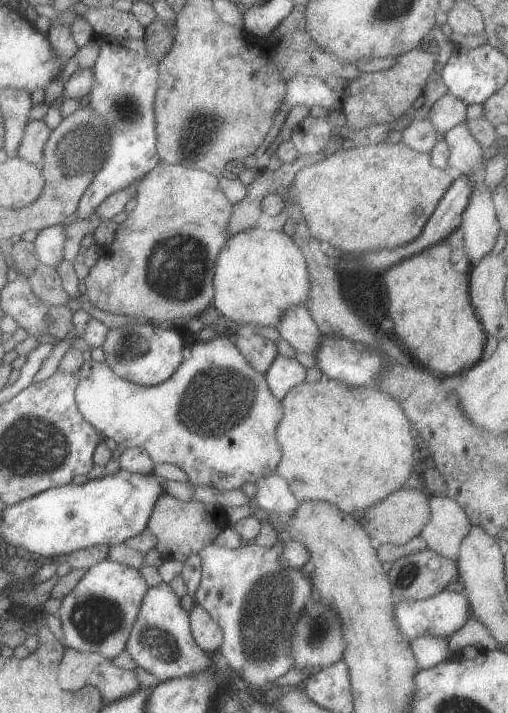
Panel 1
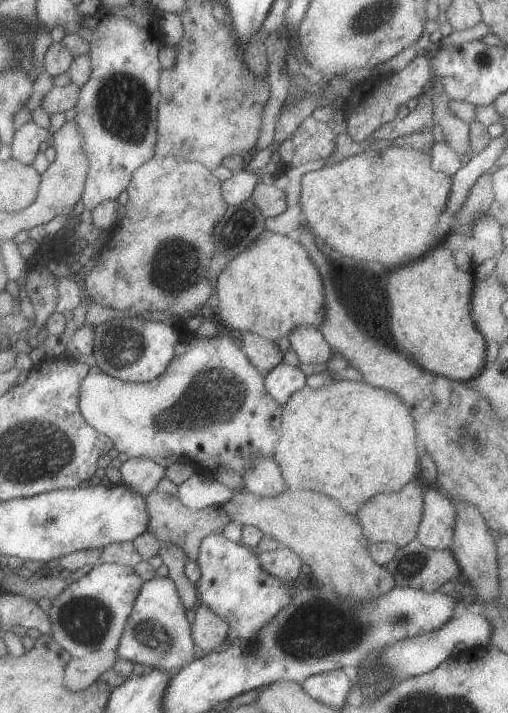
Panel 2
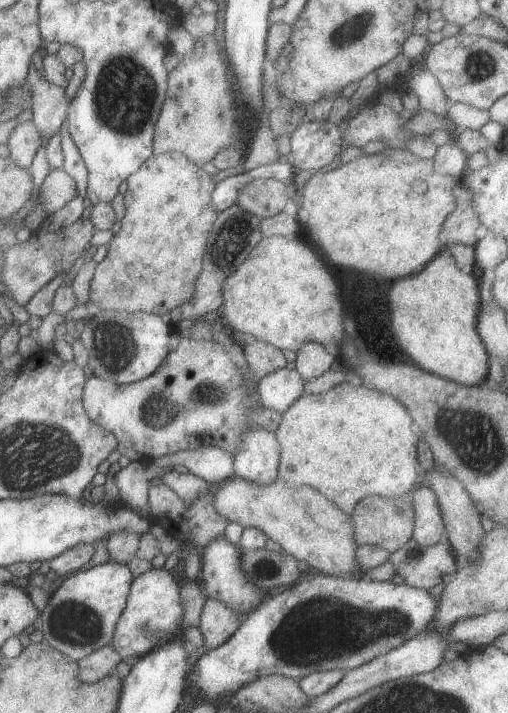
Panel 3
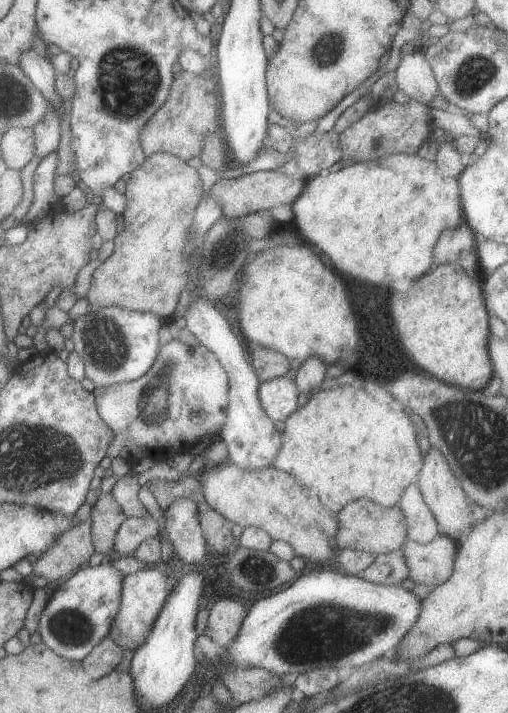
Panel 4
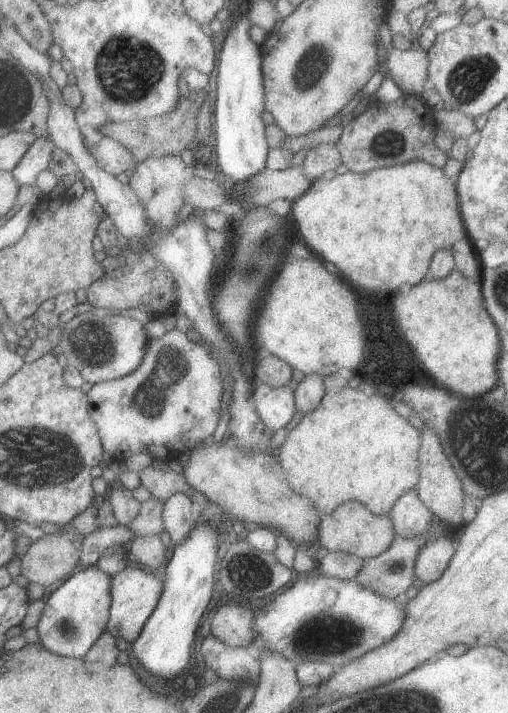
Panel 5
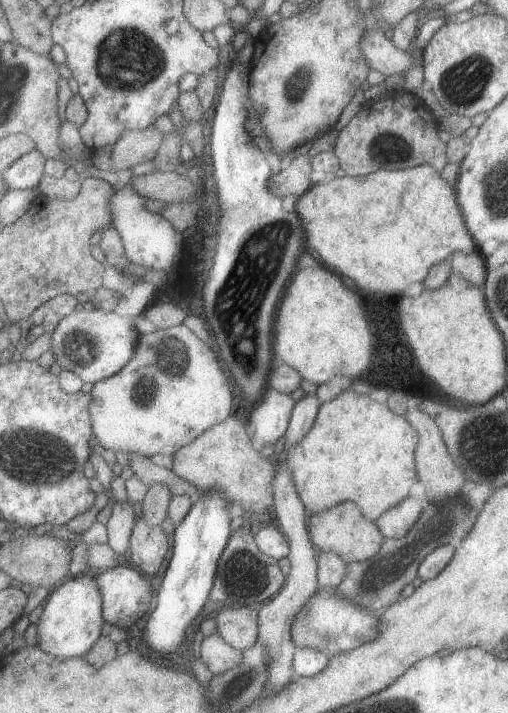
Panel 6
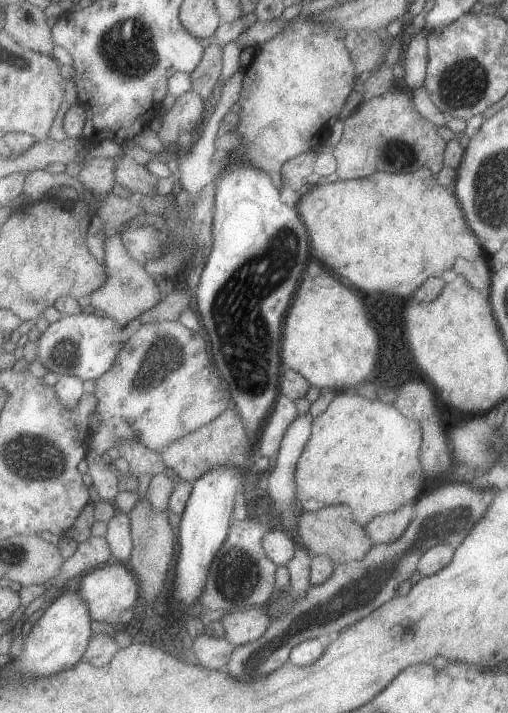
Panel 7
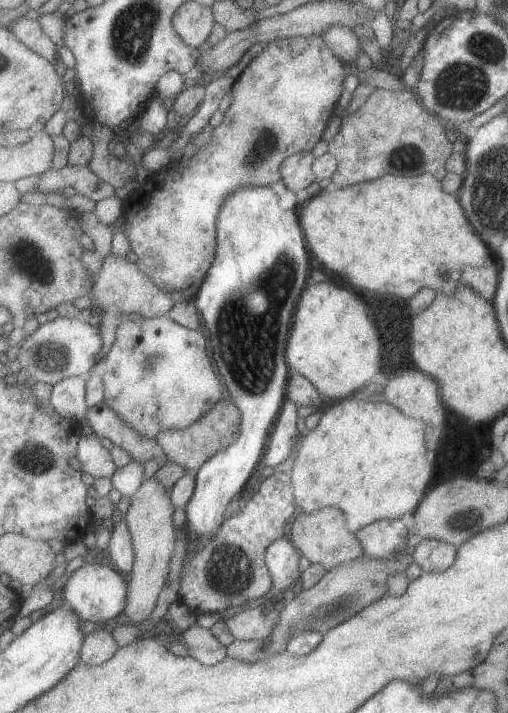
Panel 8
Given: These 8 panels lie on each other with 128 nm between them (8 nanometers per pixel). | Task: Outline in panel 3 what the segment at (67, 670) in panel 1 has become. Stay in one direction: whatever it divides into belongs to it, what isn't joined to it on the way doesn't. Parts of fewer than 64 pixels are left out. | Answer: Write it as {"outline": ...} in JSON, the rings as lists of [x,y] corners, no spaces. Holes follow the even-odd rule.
{"outline":[[[112,644],[104,646],[78,661],[80,666],[78,672],[79,680],[84,683],[97,682],[115,672],[117,664],[123,660],[124,658]]]}

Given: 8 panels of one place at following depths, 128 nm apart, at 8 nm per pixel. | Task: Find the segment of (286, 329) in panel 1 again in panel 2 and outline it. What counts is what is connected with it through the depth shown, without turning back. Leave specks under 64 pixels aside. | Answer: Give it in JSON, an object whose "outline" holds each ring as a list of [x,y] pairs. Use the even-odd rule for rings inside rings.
{"outline":[[[301,325],[294,328],[289,336],[291,348],[299,354],[302,362],[319,364],[325,362],[334,355],[334,348],[317,327]]]}

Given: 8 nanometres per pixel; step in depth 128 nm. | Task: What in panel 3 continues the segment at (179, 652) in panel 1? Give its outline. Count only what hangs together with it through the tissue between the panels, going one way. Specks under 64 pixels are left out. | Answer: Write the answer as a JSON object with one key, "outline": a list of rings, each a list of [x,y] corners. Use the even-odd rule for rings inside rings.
{"outline":[[[153,568],[148,573],[136,577],[128,607],[120,618],[111,644],[124,659],[129,656],[140,659],[165,646],[174,637],[179,637],[184,630],[184,618],[185,609],[181,605],[177,578],[167,570]]]}

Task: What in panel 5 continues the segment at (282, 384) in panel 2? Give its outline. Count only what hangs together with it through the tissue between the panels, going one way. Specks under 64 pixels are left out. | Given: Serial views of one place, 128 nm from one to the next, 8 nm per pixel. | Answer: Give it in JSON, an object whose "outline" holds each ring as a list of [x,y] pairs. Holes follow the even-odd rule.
{"outline":[[[262,383],[254,390],[255,408],[267,428],[273,432],[286,428],[297,412],[296,392],[289,386],[273,388]]]}

